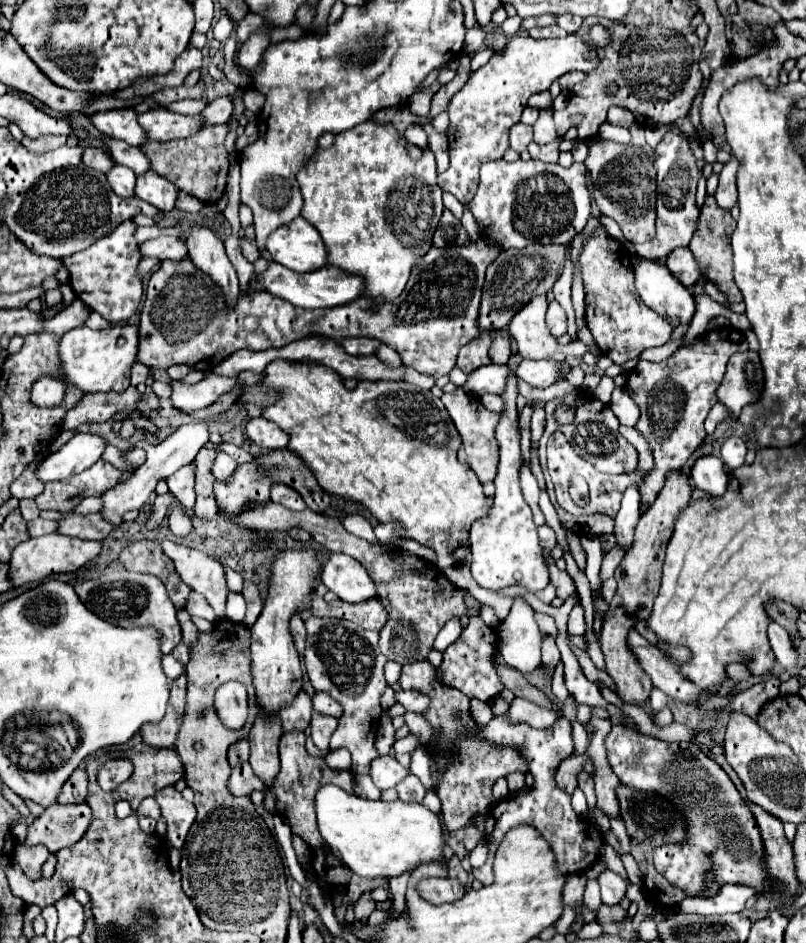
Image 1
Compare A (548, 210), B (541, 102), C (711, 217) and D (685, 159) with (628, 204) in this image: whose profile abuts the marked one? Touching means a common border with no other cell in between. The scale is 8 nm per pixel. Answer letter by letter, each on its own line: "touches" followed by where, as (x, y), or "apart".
A: touches (588, 180)
B: apart
C: apart
D: touches (655, 202)

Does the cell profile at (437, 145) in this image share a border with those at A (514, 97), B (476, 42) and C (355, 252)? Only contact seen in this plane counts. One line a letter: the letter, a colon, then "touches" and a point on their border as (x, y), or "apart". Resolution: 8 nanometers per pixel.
A: touches (448, 154)
B: apart
C: touches (434, 157)

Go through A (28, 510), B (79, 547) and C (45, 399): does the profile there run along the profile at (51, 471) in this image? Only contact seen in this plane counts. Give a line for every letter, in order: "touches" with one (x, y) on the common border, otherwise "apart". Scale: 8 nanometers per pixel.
A: apart
B: apart
C: apart

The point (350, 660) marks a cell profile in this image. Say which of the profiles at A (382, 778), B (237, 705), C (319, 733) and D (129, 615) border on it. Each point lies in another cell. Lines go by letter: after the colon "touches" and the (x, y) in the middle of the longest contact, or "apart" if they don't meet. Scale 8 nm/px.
A: touches (371, 764)
B: apart
C: touches (332, 735)
D: apart

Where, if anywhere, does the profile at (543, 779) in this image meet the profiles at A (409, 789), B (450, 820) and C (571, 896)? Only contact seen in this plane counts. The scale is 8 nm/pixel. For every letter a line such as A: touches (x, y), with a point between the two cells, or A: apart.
A: apart
B: touches (502, 746)
C: touches (576, 872)

